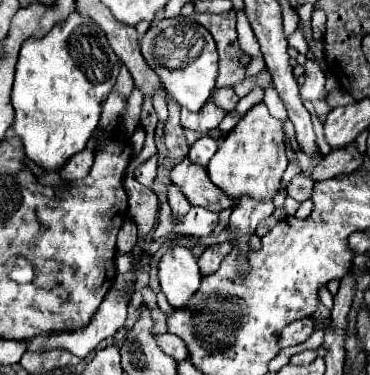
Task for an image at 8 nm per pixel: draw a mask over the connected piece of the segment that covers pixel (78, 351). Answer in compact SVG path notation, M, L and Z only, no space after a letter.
M134 267L132 271L124 273L124 275L116 275L116 281L114 281L114 287L108 291L108 295L104 297L104 301L100 303L94 319L90 321L88 327L84 327L82 331L62 331L58 335L42 335L38 339L32 339L28 345L28 351L52 351L52 349L66 349L78 357L86 357L90 351L94 351L104 339L112 337L126 321L126 307L128 307L128 301L130 301L130 295L134 293Z

